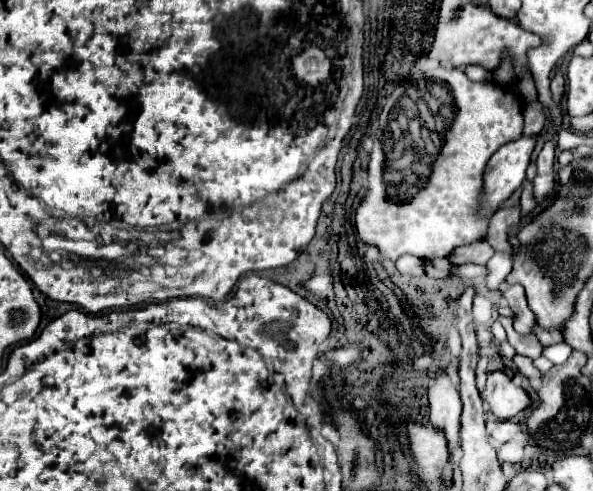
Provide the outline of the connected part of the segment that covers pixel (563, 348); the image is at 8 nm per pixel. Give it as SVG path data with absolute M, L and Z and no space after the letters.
M565 341L560 343L544 346L542 356L549 359L553 364L564 363L571 355L573 349Z

